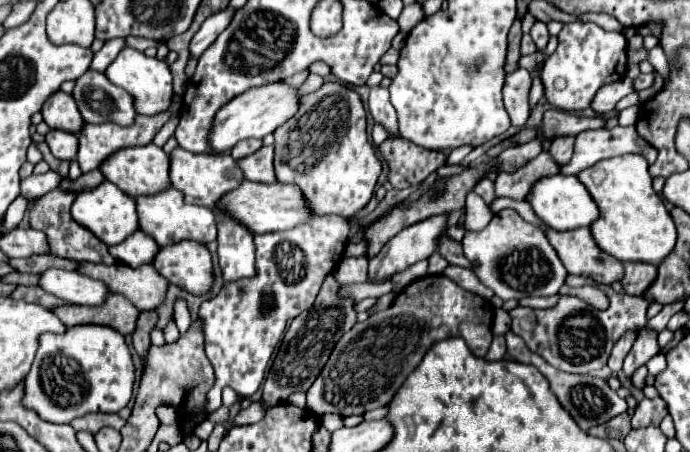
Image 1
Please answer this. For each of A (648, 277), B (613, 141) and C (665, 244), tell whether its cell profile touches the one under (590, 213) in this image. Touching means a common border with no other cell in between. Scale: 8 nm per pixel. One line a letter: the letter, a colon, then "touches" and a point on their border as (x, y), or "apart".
A: apart
B: touches (567, 174)
C: touches (591, 198)

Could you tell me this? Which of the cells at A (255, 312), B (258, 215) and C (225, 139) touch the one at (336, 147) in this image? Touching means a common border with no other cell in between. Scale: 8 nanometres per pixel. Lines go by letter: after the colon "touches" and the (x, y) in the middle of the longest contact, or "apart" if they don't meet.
A: touches (333, 213)
B: touches (301, 192)
C: touches (289, 118)

